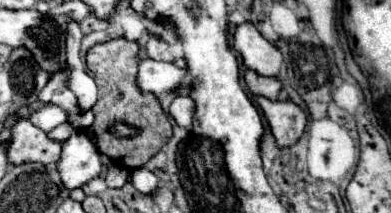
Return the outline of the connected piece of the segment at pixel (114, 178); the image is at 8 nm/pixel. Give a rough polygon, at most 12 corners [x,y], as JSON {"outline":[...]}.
{"outline":[[112,163],[105,181],[110,188],[121,188],[128,181],[128,170]]}

